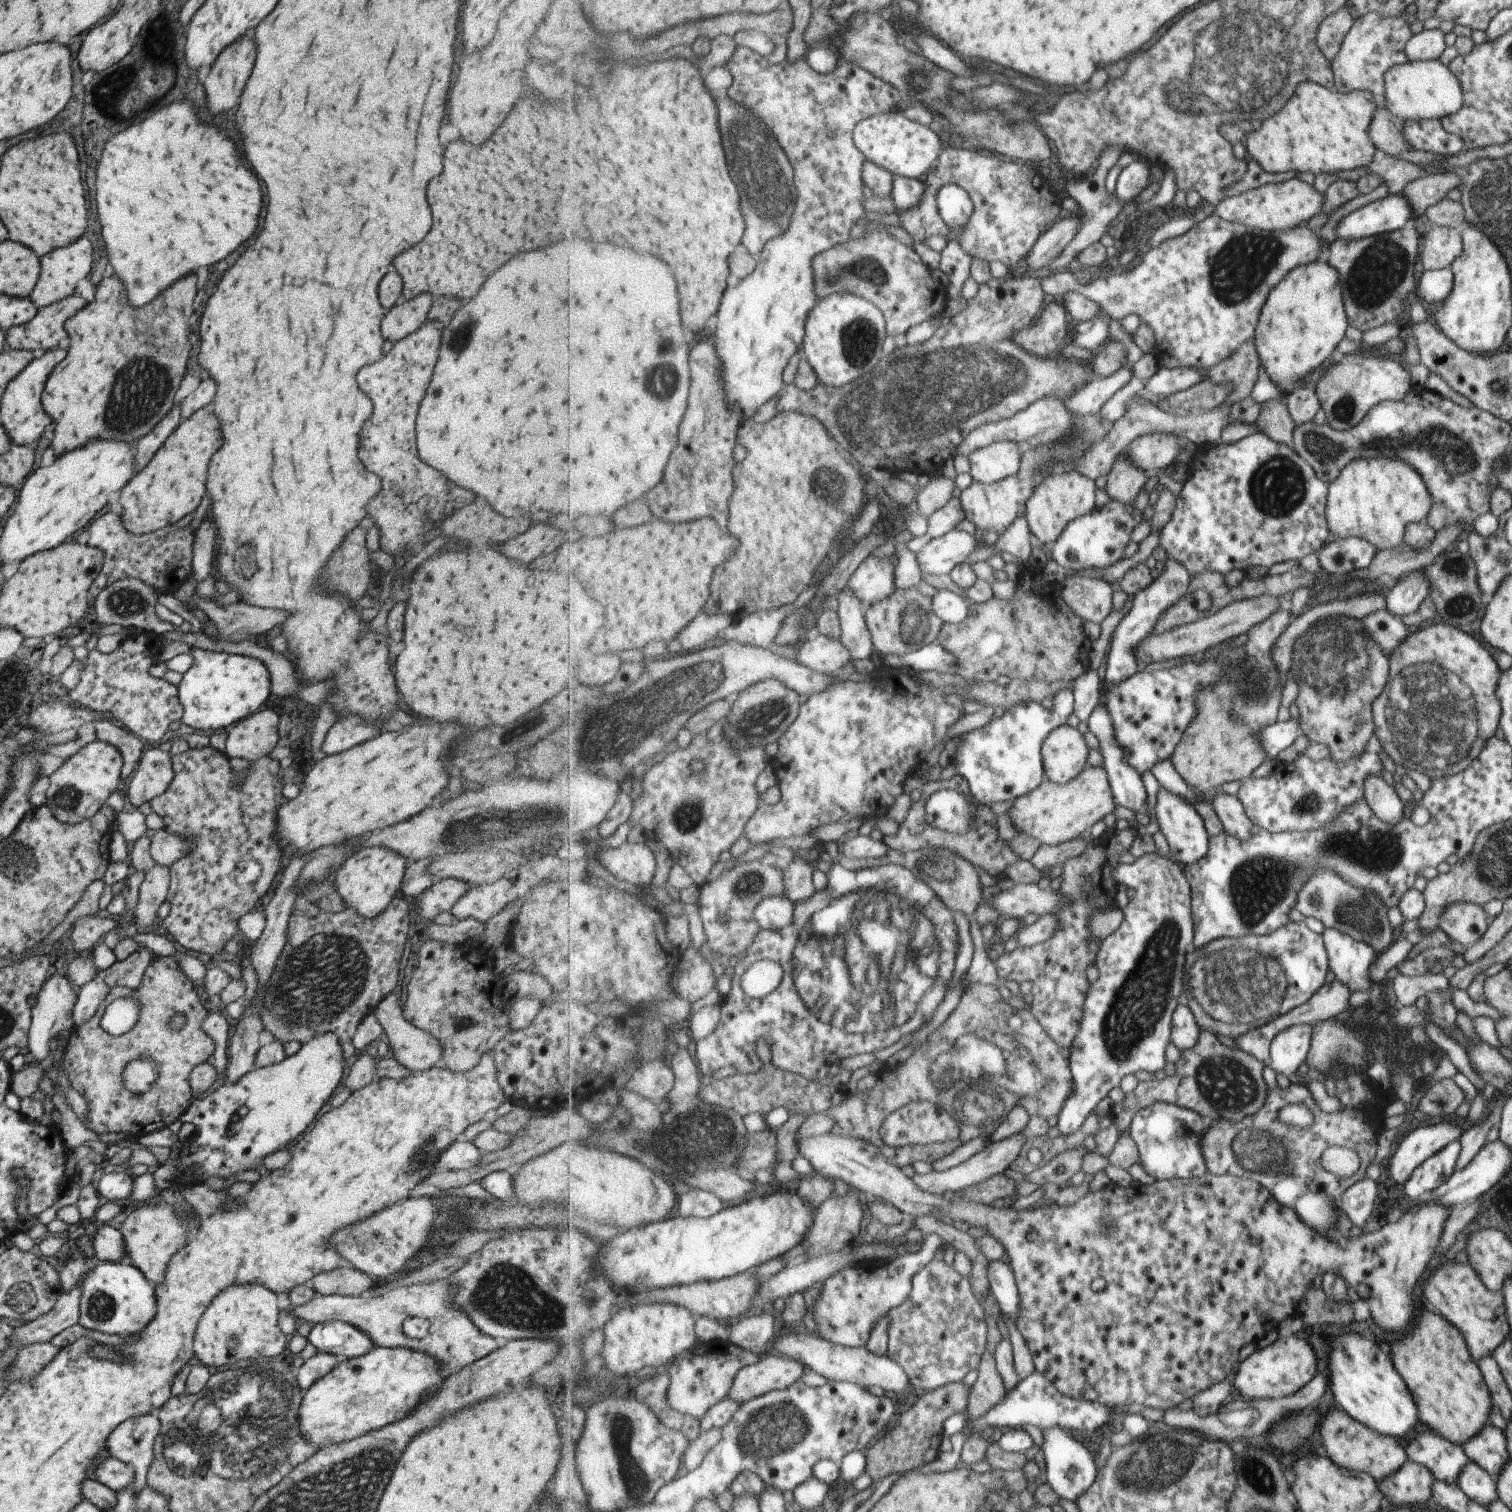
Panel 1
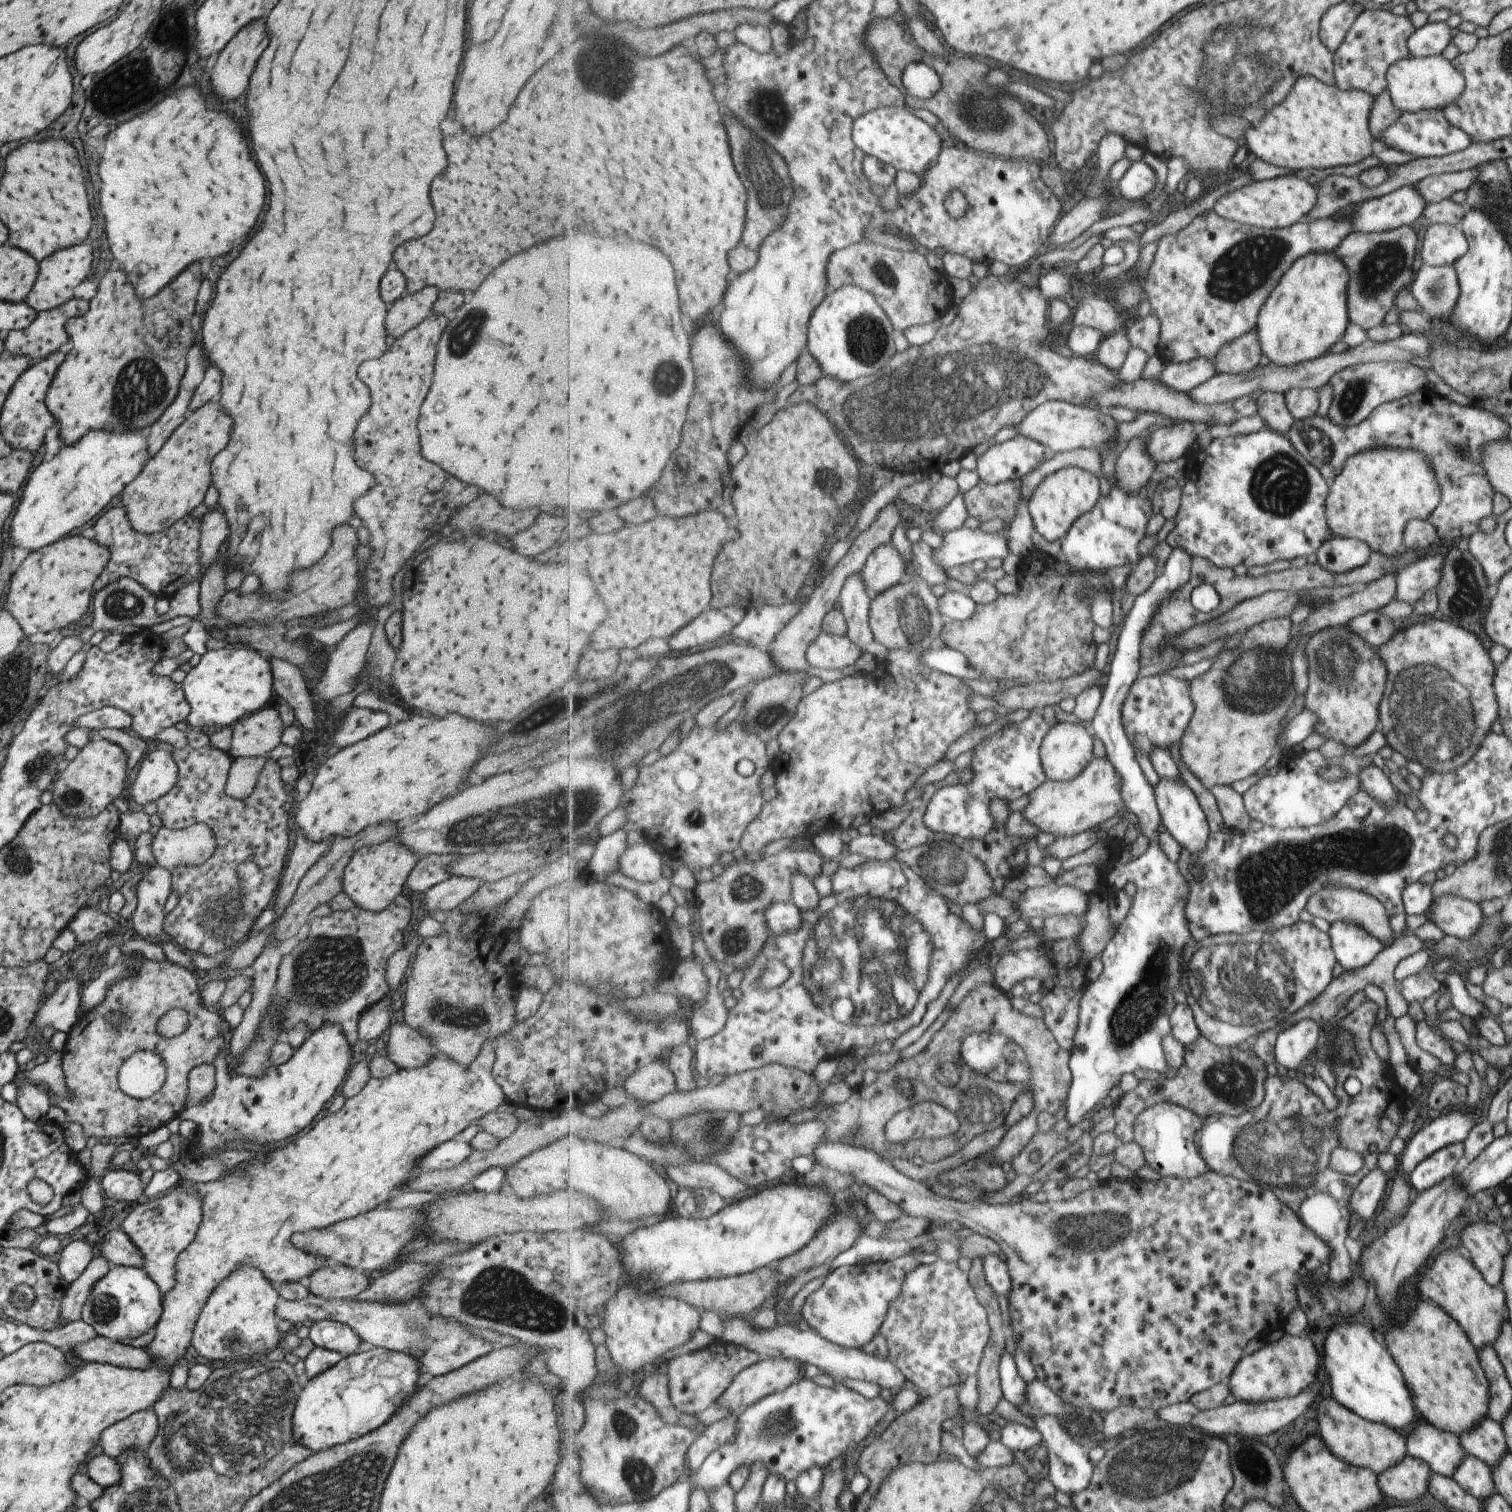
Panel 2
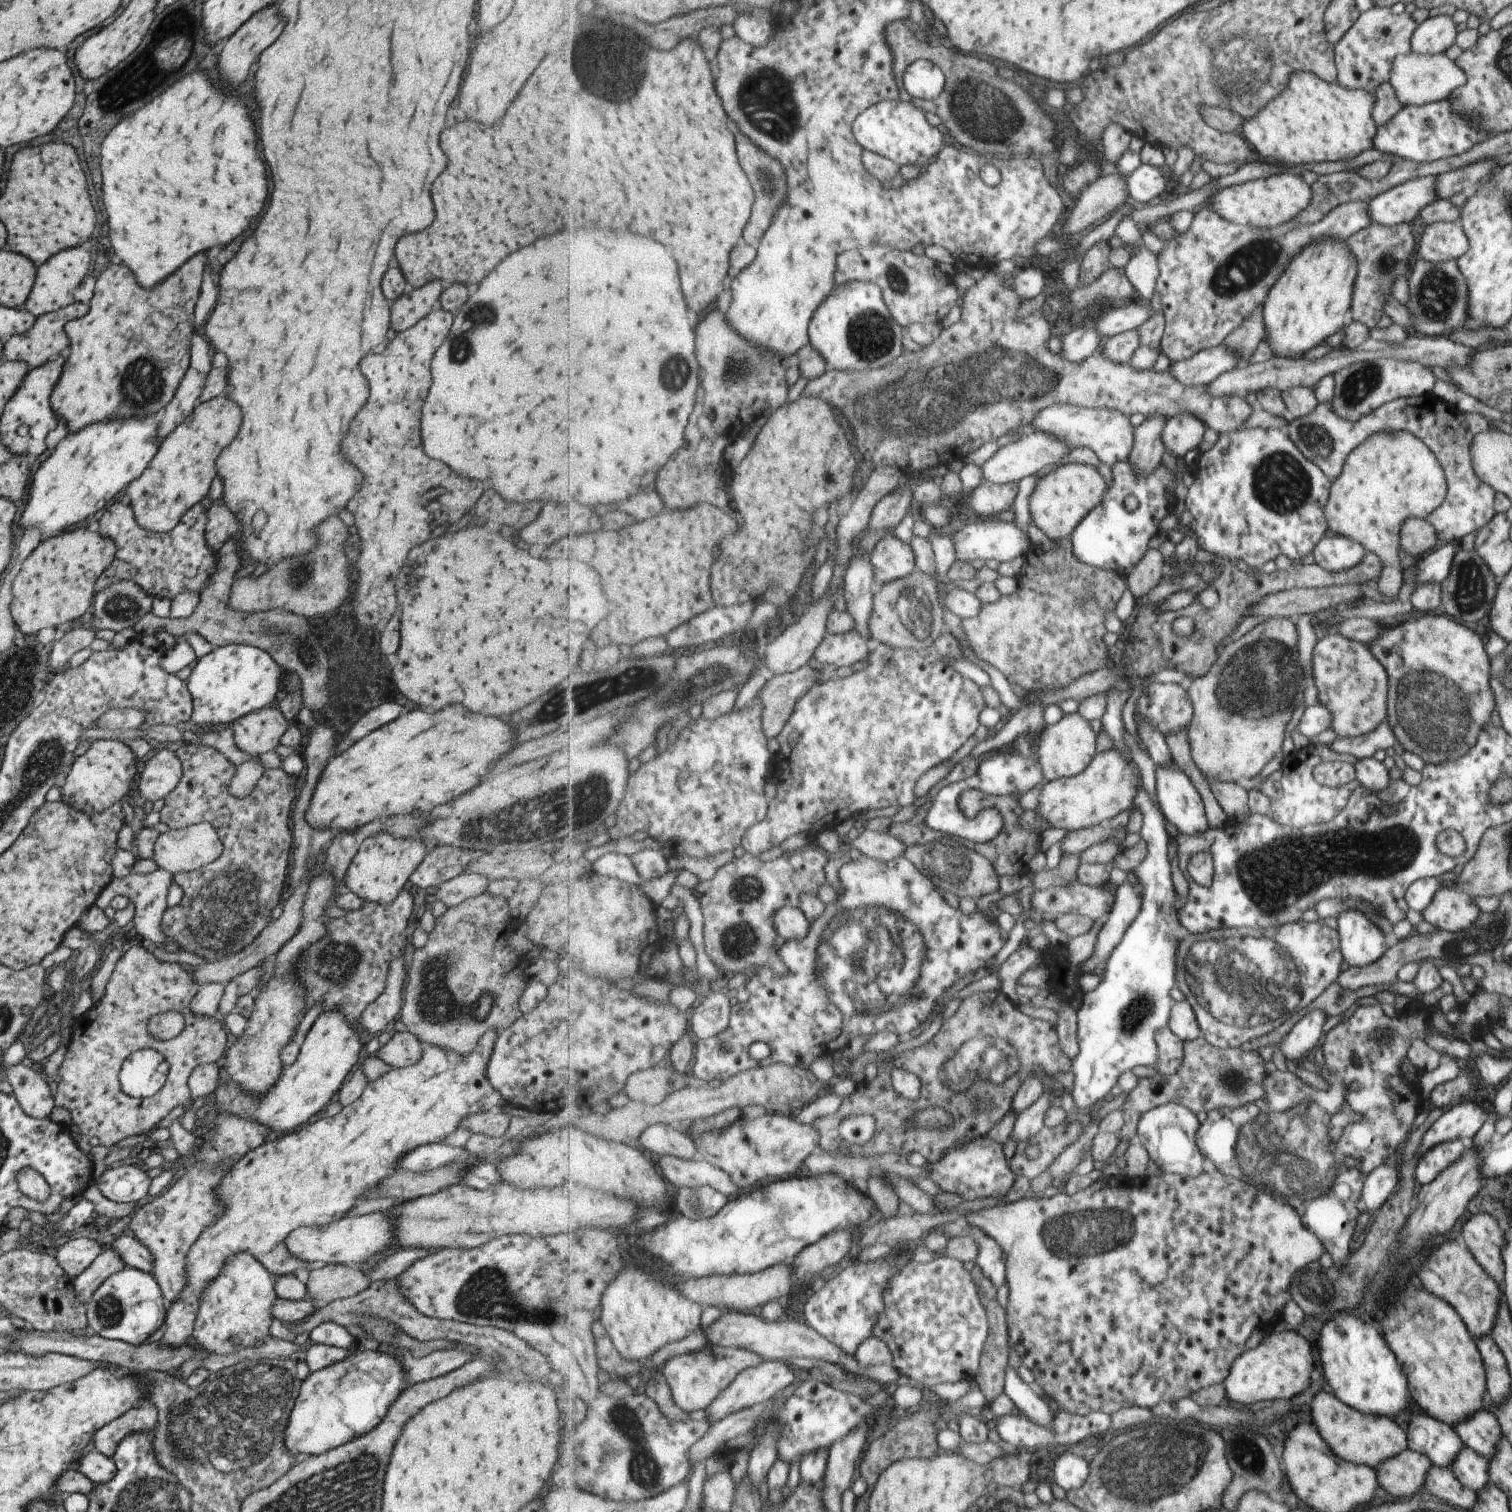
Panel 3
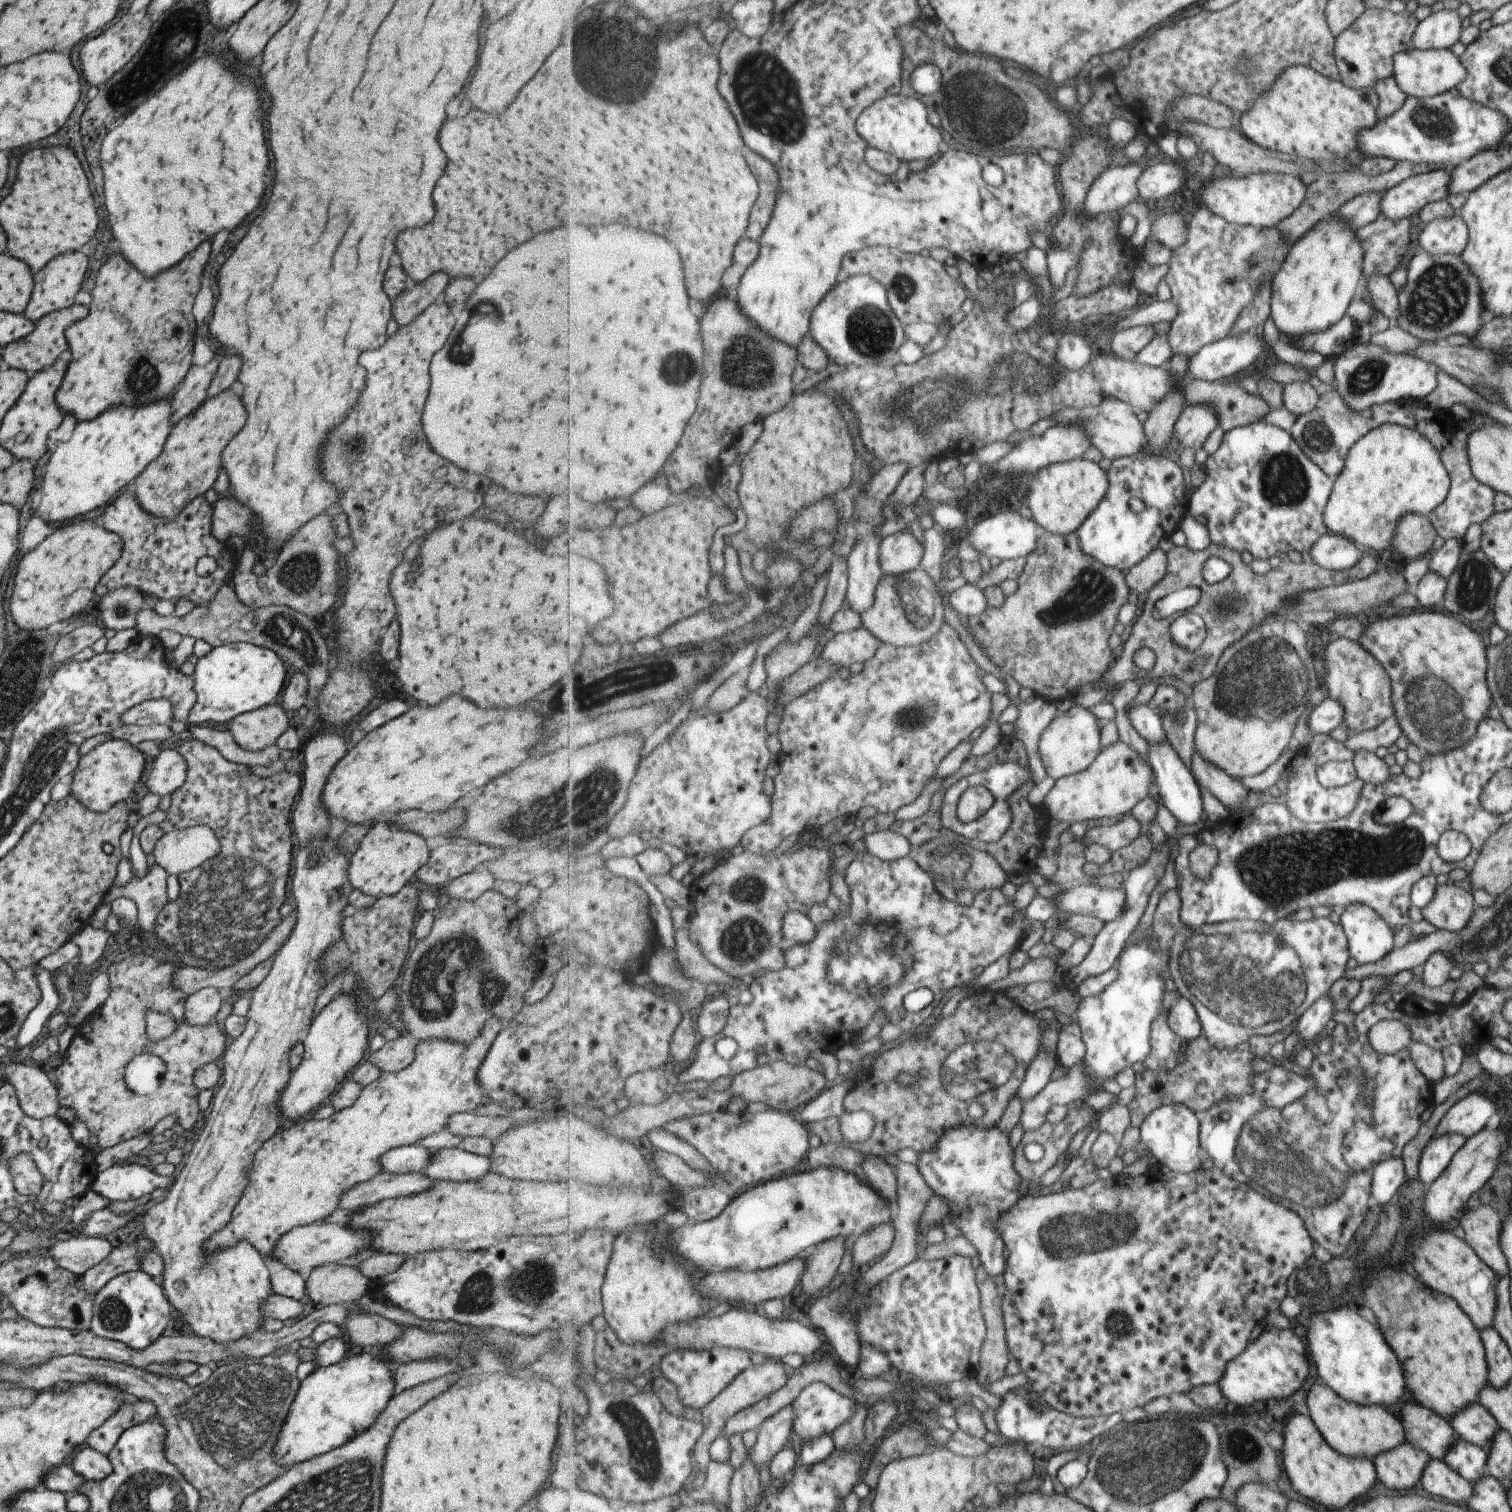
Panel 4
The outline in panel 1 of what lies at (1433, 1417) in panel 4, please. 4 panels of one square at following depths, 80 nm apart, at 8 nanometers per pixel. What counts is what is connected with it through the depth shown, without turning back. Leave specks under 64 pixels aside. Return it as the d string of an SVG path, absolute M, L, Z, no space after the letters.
M1420 1428L1413 1437L1410 1437L1406 1441L1405 1448L1407 1449L1408 1459L1410 1461L1425 1466L1433 1475L1434 1480L1446 1482L1447 1484L1455 1483L1460 1470L1469 1462L1467 1454L1460 1445L1456 1445L1452 1441L1440 1437L1437 1433L1427 1428Z

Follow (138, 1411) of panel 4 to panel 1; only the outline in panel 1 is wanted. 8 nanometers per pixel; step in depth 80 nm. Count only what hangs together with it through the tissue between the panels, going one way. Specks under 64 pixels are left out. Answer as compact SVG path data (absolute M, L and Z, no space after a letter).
M149 1412L120 1422L106 1438L106 1452L132 1467L131 1489L135 1494L146 1486L146 1473L153 1458L153 1443L159 1427L159 1419Z

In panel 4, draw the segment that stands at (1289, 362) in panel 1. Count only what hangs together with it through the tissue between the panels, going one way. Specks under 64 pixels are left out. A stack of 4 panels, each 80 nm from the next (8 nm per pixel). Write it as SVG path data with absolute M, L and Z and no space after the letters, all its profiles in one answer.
M1335 215L1316 222L1289 248L1284 262L1272 276L1270 282L1270 317L1280 334L1292 346L1304 334L1316 333L1332 326L1345 316L1345 308L1353 298L1355 286L1362 274L1362 246L1353 230L1343 219Z

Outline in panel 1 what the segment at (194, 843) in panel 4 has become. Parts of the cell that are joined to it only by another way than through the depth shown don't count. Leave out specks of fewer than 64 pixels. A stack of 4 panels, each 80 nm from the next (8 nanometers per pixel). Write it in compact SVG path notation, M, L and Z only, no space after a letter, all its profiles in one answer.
M161 828L150 838L149 852L157 865L168 868L190 852L190 840Z

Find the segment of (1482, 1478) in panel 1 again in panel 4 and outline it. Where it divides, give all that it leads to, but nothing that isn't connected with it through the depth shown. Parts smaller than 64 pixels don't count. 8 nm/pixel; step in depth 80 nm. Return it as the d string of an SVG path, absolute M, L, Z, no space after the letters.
M1459 1438L1445 1451L1442 1461L1471 1484L1487 1474L1487 1452Z

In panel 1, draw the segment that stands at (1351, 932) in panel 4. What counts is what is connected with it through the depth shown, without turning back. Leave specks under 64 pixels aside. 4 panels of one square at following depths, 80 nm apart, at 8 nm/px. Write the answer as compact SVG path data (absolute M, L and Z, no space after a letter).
M1335 927L1324 928L1324 947L1329 957L1329 970L1335 979L1345 983L1350 990L1369 989L1368 968L1376 955L1373 948L1363 941L1354 941L1348 934Z

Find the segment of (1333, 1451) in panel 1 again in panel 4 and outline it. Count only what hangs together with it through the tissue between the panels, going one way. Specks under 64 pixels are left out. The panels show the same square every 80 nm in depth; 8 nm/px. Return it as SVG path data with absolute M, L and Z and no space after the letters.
M1322 1382L1313 1383L1309 1387L1304 1405L1306 1413L1321 1432L1321 1436L1346 1457L1373 1459L1376 1454L1391 1450L1403 1442L1404 1428L1401 1428L1402 1424L1399 1424L1399 1420L1391 1412L1383 1410L1381 1405L1360 1405L1346 1401Z

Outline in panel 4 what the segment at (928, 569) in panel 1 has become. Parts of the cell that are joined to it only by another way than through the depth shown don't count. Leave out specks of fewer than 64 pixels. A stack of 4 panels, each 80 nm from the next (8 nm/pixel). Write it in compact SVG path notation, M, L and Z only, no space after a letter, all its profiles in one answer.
M1008 509L983 517L965 537L977 552L982 552L987 558L999 558L1002 561L1017 557L1027 558L1038 547L1041 530L1035 519L1023 516L1018 510Z

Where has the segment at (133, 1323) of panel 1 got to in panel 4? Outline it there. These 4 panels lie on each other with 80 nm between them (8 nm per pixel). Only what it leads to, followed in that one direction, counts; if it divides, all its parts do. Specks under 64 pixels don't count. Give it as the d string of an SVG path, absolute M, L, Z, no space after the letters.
M139 1270L135 1272L126 1272L111 1280L108 1280L96 1293L92 1302L92 1315L90 1318L89 1330L97 1336L121 1341L126 1347L143 1350L147 1348L154 1340L160 1337L161 1332L169 1327L174 1317L174 1311L171 1303L165 1298L163 1289L156 1284L145 1272Z

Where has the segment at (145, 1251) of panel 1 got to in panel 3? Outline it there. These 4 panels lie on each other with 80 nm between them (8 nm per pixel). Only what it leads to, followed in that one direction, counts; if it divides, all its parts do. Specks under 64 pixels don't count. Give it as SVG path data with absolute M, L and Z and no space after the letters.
M223 1111L210 1120L211 1128L203 1136L201 1145L193 1155L196 1163L183 1170L183 1174L155 1200L139 1207L129 1222L135 1239L149 1250L153 1257L150 1271L157 1278L166 1306L178 1298L186 1285L186 1254L195 1239L224 1212L224 1204L214 1193L225 1173L247 1151L257 1148L270 1128L253 1119L246 1119Z

